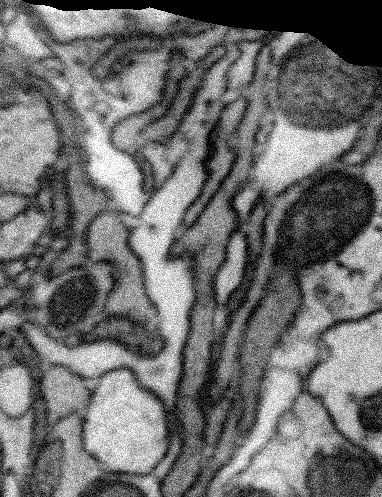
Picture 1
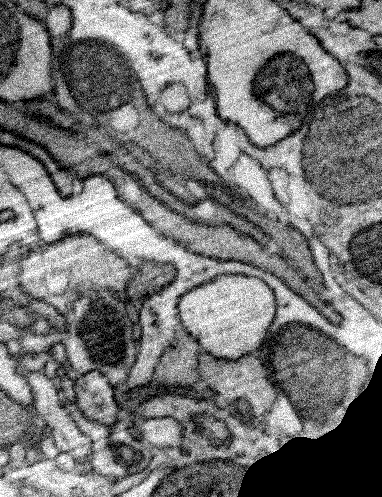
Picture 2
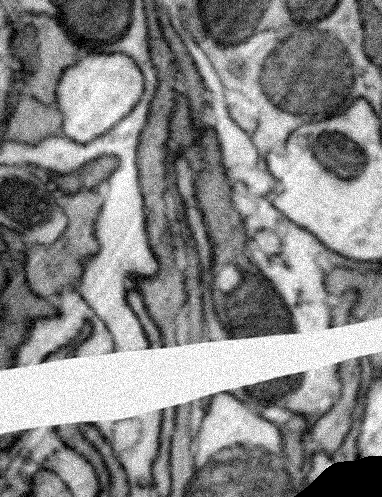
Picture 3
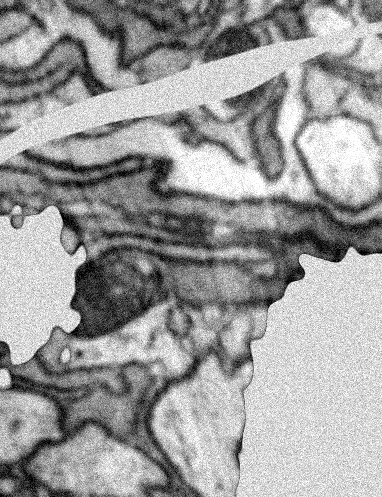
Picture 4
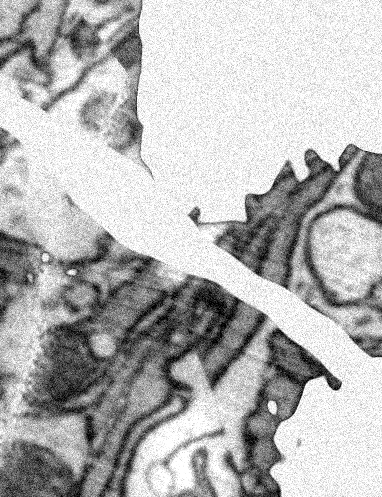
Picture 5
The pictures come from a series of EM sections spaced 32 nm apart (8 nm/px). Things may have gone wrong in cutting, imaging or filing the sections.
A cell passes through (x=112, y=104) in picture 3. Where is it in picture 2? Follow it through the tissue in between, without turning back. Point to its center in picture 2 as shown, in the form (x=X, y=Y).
(x=231, y=316)

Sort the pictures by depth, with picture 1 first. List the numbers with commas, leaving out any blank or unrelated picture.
1, 4, 3, 5, 2

